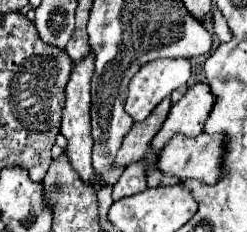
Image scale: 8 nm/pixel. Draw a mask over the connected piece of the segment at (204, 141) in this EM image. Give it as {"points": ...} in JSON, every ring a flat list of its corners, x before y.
{"points":[[176,135,162,149,158,157,158,169,168,177,198,179,204,185,212,185,220,177,220,137]]}

